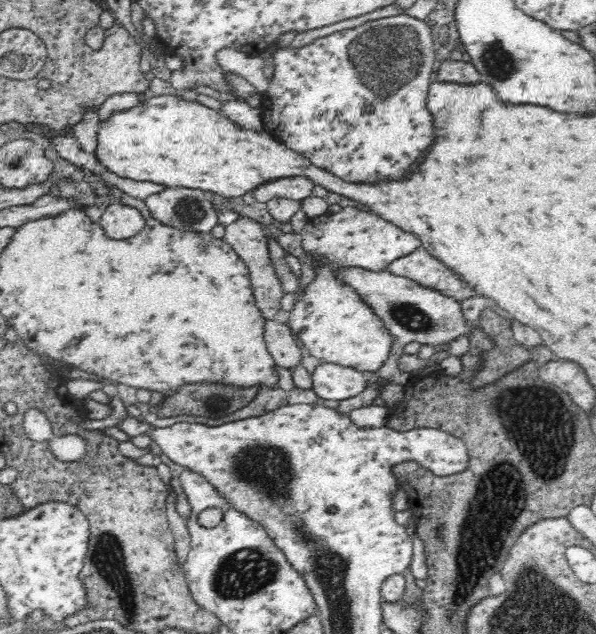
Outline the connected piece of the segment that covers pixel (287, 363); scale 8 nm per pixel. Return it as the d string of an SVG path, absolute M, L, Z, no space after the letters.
M267 320L267 345L277 364L289 372L295 372L299 366L303 366L303 350L293 335L291 327L285 324L285 320L277 323Z

